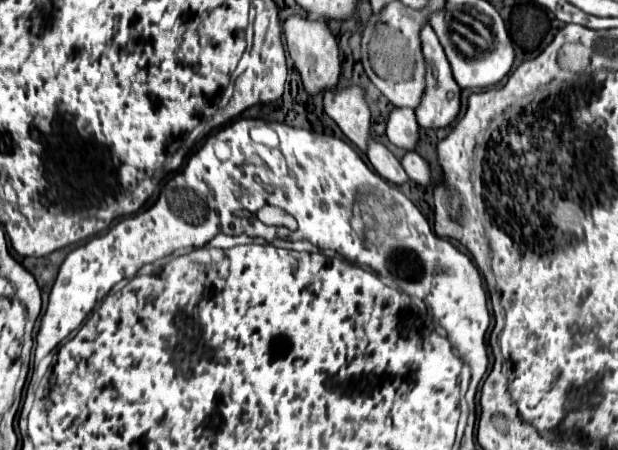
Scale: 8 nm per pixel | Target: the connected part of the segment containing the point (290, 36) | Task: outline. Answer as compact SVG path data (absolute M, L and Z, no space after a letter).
M292 16L284 22L284 34L290 58L294 60L296 70L300 72L302 84L310 96L316 96L324 90L332 90L338 86L340 80L340 58L338 58L338 44L336 38L330 34L326 22L314 22L308 18Z

